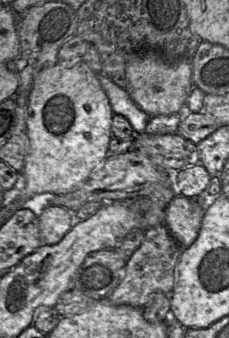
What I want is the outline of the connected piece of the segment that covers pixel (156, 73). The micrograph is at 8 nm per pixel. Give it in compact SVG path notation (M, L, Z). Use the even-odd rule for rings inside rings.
M142 51L132 55L127 61L127 91L133 101L151 116L183 114L194 88L192 73L192 65L188 60L170 63L156 52Z

